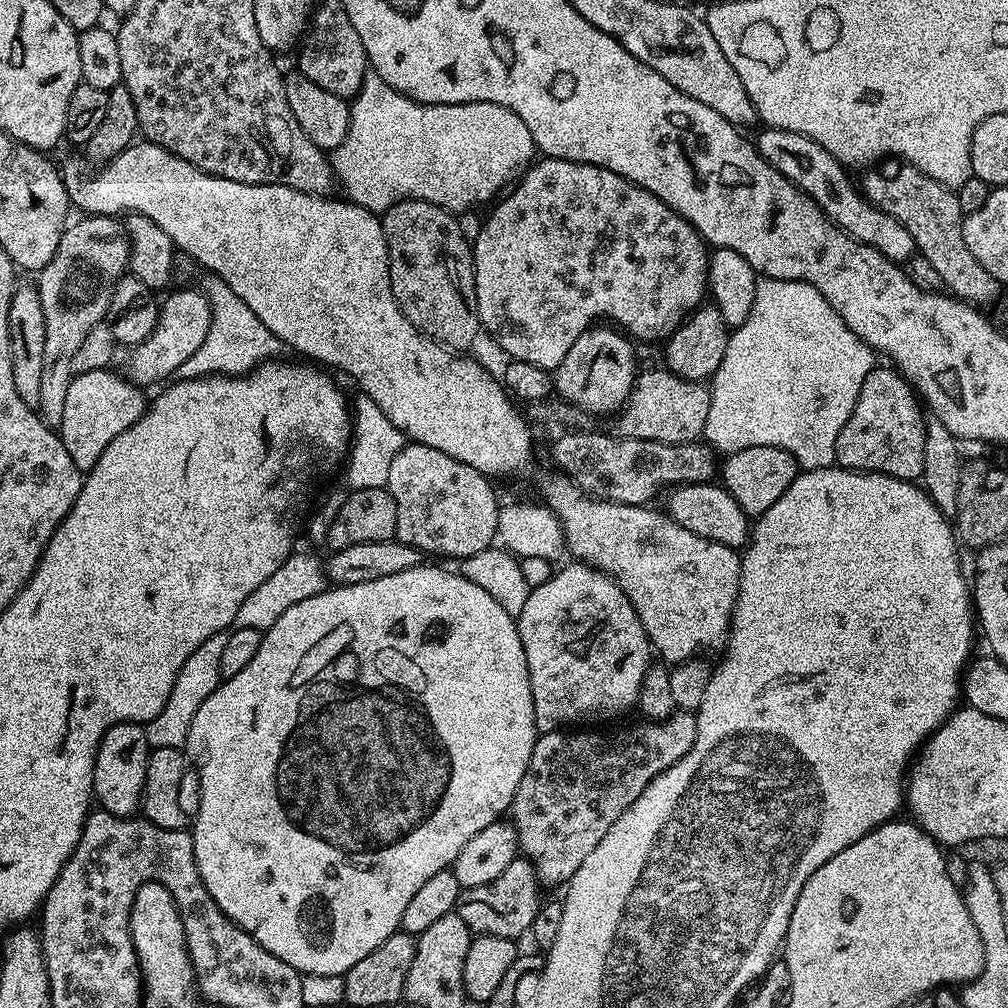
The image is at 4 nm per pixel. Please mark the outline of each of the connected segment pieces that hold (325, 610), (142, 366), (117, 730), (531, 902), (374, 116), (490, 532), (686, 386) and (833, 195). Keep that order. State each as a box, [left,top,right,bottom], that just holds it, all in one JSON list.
[[186,562,536,976],[130,288,212,386],[92,724,150,816],[454,858,542,940],[330,71,534,214],[387,443,502,561],[618,367,711,444],[754,127,916,265]]

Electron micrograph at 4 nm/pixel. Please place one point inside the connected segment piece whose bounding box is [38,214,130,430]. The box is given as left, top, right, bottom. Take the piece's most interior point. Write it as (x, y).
(76, 285)

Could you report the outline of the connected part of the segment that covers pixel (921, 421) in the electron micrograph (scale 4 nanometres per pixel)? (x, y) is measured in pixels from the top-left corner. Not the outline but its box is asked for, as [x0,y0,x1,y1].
[836,367,926,481]

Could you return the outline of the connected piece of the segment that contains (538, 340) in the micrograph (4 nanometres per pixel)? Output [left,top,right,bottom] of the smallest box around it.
[472,158,710,370]

